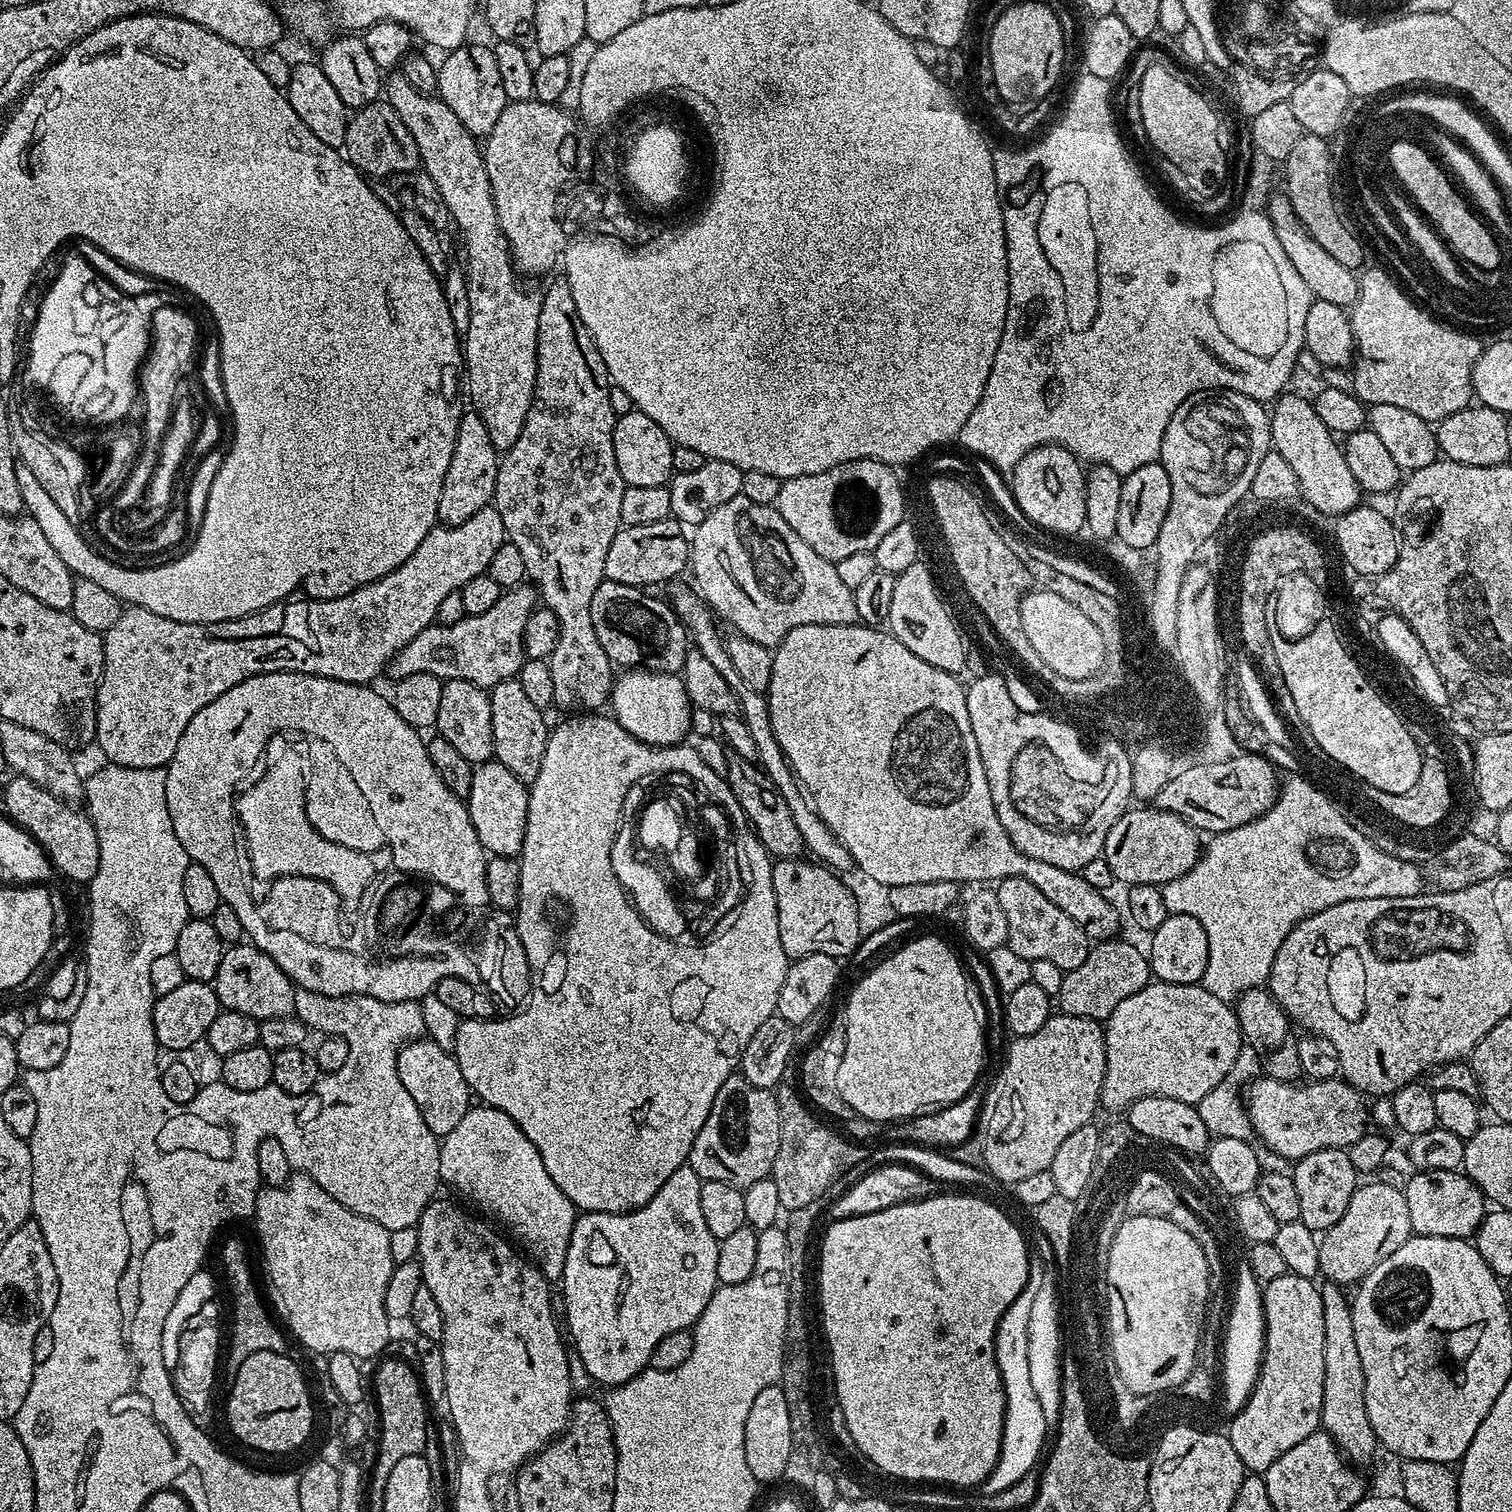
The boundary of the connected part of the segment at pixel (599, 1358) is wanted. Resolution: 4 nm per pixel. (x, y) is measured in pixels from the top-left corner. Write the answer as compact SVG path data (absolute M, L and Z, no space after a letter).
M685 1162L662 1182L662 1190L658 1190L646 1206L635 1208L633 1212L577 1215L562 1279L564 1316L568 1319L566 1332L585 1370L603 1386L630 1382L630 1378L649 1367L654 1346L658 1346L666 1334L691 1329L717 1290L720 1241L710 1234L702 1215L701 1183L698 1174Z

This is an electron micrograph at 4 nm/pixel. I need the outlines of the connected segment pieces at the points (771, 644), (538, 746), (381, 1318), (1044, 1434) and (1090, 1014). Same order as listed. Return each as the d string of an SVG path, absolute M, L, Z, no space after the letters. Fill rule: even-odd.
M742 495L735 496L730 498L730 502L718 506L718 510L714 510L714 514L710 514L710 518L695 525L693 532L696 533L691 533L690 536L690 573L692 572L693 578L696 579L695 587L712 612L721 621L724 619L732 627L733 633L750 638L767 648L775 649L776 645L782 642L782 638L786 638L786 634L790 634L790 630L794 630L798 626L822 626L823 624L842 626L843 624L857 623L856 593L853 588L842 583L833 561L822 558L822 554L810 550L810 546L806 546L806 542L802 542L802 538L798 538L798 534L794 534L794 530L790 530L790 526L786 526L786 518L782 518L782 514L778 514L773 505L750 502L750 498Z
M519 678L498 682L490 690L492 711L492 755L514 778L531 786L542 770L542 754L546 754L546 742L550 724L544 721L545 713L522 690Z
M293 1171L281 1188L261 1187L256 1193L255 1220L264 1268L268 1271L266 1296L283 1327L289 1333L292 1331L312 1352L379 1357L379 1352L388 1344L390 1327L384 1305L386 1282L390 1282L394 1267L390 1258L390 1232L378 1222L354 1214L354 1210L342 1206L342 1202L330 1198L314 1178L298 1171Z
M1036 1258L1029 1259L1026 1286L1022 1286L1022 1294L1018 1294L1018 1298L1014 1298L1014 1302L1006 1306L1006 1314L1002 1314L998 1322L998 1330L994 1338L994 1354L998 1362L998 1374L1002 1374L1002 1386L1006 1394L1006 1414L998 1462L991 1474L984 1479L983 1484L979 1485L980 1496L997 1496L999 1492L1006 1490L1006 1486L1014 1486L1018 1478L1030 1474L1030 1470L1041 1463L1046 1452L1046 1445L1050 1440L1050 1429L1046 1426L1042 1405L1032 1389L1028 1360L1031 1308L1034 1297L1038 1295L1038 1289L1045 1279L1043 1262ZM1044 1443L1046 1443L1045 1448Z
M1109 938L1093 943L1086 954L1086 962L1074 966L1074 970L1064 973L1058 1008L1063 1015L1074 1018L1090 1018L1107 1021L1123 1000L1130 994L1138 994L1153 979L1152 968L1147 955L1140 952L1128 940Z

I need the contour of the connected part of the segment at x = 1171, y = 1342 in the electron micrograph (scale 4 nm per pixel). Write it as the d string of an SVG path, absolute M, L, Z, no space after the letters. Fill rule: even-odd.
M1143 1216L1120 1228L1112 1247L1112 1273L1108 1281L1114 1286L1112 1294L1113 1332L1107 1343L1111 1345L1116 1372L1129 1390L1138 1395L1151 1392L1165 1394L1187 1379L1197 1367L1196 1352L1201 1351L1201 1335L1205 1313L1209 1307L1208 1268L1198 1242L1185 1230L1174 1226L1164 1217Z

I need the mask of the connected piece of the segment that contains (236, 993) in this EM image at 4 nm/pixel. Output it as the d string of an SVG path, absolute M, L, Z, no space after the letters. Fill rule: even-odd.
M241 942L225 947L222 962L218 962L218 974L214 981L216 997L220 1000L221 1009L246 1014L255 1020L269 1020L270 1018L286 1018L294 1013L294 994L296 985L284 973L282 966L270 958L270 954L262 954L251 942Z

